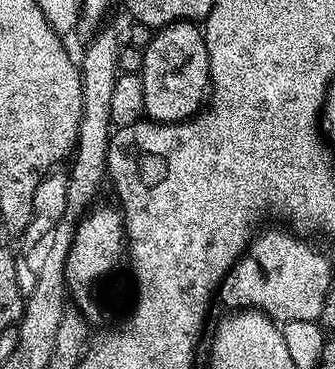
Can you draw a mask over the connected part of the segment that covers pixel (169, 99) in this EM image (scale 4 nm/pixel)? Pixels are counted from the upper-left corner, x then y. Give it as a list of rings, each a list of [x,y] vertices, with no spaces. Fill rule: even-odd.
[[[177,20],[175,24],[157,29],[151,35],[148,46],[142,49],[140,75],[144,82],[144,110],[149,119],[159,124],[178,124],[182,120],[190,119],[203,107],[210,86],[208,46],[203,29],[197,23],[188,20]]]

